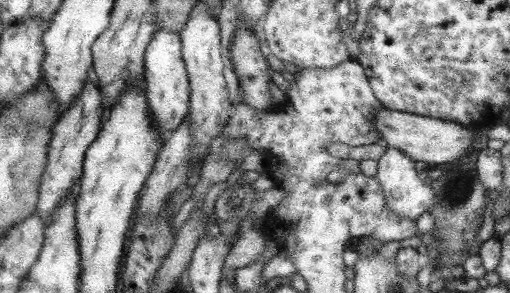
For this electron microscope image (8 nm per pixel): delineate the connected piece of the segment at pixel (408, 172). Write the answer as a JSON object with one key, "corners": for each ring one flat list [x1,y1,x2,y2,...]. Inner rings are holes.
{"corners":[[385,146,385,151,377,160,374,177,377,179,378,185,381,185,387,209,397,217,405,217,405,219,416,221,417,217,421,213,429,211,431,204,435,202,435,195,431,191,430,184,426,184,419,179,414,169,414,161,411,161,411,157,407,157,403,151,399,151,395,147]]}

